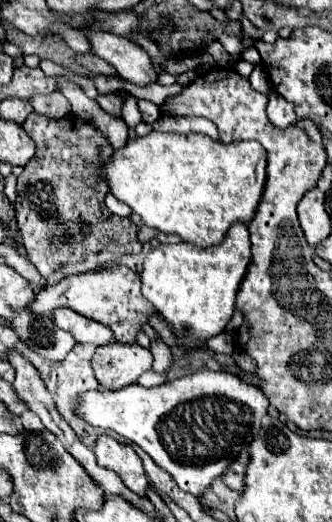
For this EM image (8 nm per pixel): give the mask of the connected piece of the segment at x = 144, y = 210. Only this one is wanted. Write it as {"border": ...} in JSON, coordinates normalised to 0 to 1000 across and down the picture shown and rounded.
{"border":[[[458,251],[440,262],[386,266],[373,282],[349,285],[337,301],[295,316],[295,335],[319,347],[331,370],[416,408],[434,431],[488,446],[524,446],[548,462],[633,473],[669,462],[687,435],[711,423],[747,427],[765,416],[771,393],[801,347],[801,289],[783,297],[777,270],[729,270],[675,278],[602,255],[482,255]]]}

